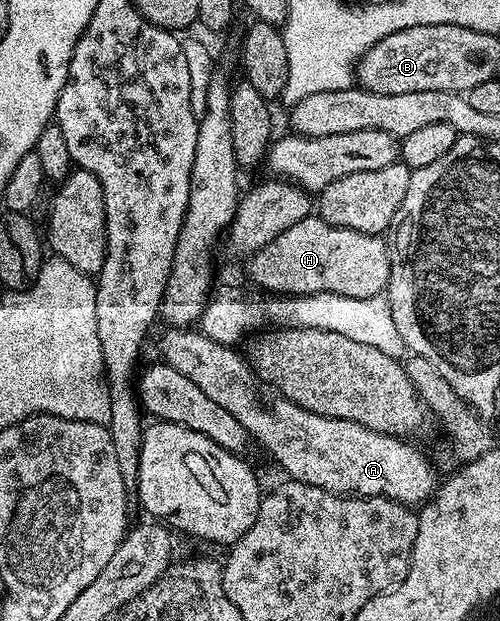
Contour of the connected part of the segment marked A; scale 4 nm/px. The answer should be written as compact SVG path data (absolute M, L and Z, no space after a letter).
M169 326L164 329L157 348L161 351L160 359L170 364L179 374L191 378L207 398L223 406L227 414L232 414L254 441L257 440L273 455L273 460L285 471L284 475L291 480L298 480L311 486L319 486L328 492L340 492L354 496L386 496L398 500L401 504L420 506L433 495L439 484L439 476L433 473L429 460L408 439L399 436L379 434L367 430L350 420L327 418L323 414L311 414L303 406L295 406L286 396L277 393L270 384L264 384L253 371L248 359L236 351L236 347L220 344L207 338L199 330L189 326Z

